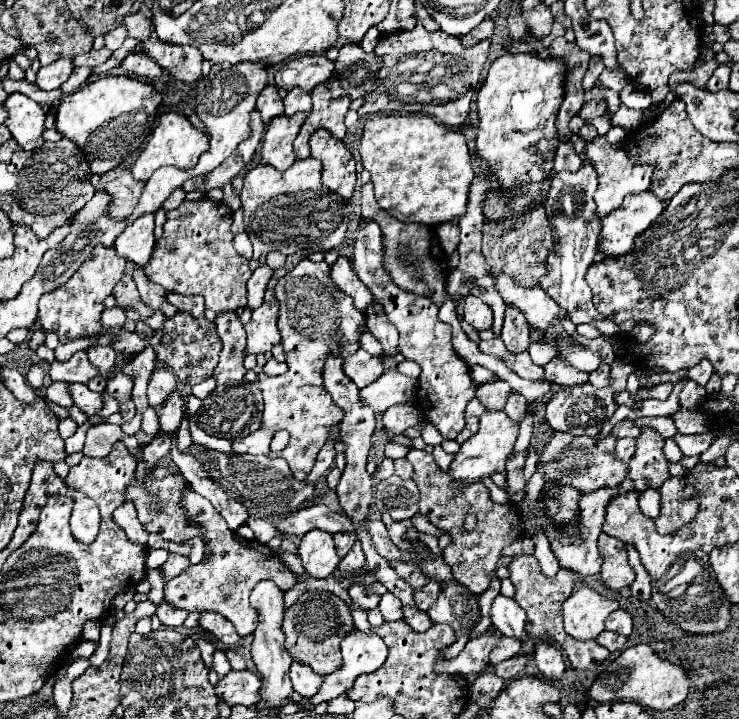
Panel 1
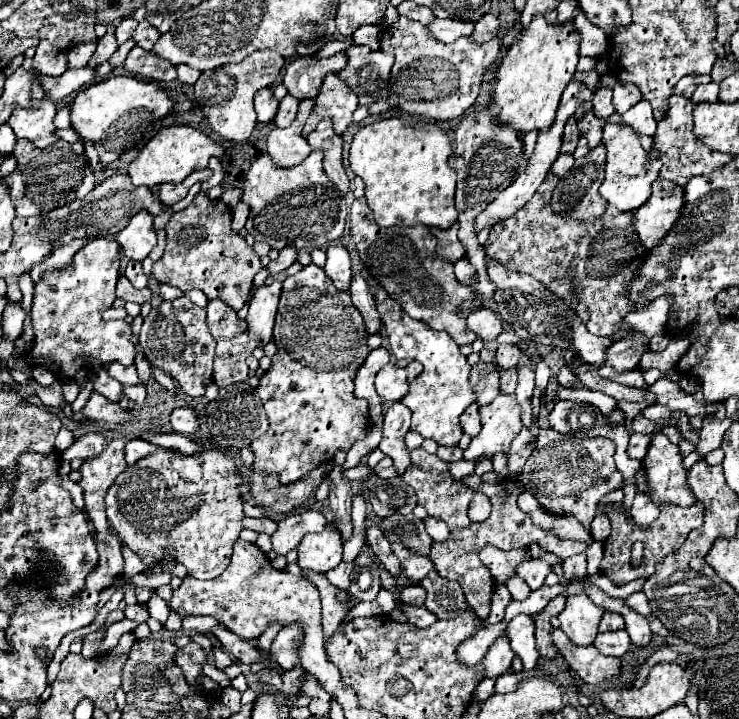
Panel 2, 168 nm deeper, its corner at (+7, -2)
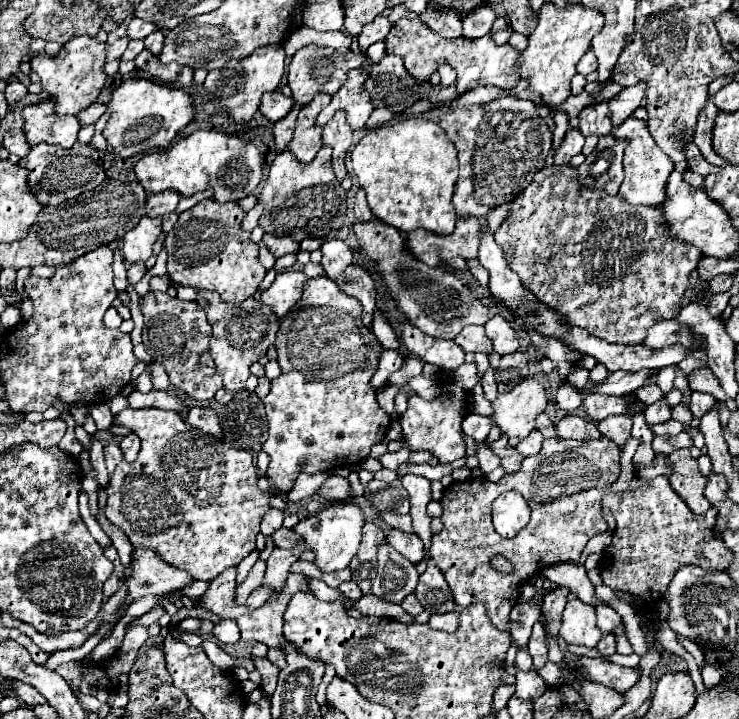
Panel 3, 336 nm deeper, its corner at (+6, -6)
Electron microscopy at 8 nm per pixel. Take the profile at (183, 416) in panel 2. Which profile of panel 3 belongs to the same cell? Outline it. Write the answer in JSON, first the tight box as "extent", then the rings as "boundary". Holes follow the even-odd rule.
{"extent":[184,408,222,436],"boundary":[[[190,408],[184,416],[186,424],[190,424],[192,428],[198,428],[210,436],[222,436],[220,430],[220,420],[216,416],[216,412],[212,408]]]}

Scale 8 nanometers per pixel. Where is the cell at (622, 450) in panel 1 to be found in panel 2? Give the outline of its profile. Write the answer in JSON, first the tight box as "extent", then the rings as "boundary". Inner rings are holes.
{"extent":[627,432,653,460],"boundary":[[[639,432],[631,434],[629,448],[627,448],[629,456],[631,456],[631,458],[637,458],[637,460],[643,460],[643,458],[647,456],[649,446],[651,446],[651,438],[653,438],[651,434],[639,434]]]}

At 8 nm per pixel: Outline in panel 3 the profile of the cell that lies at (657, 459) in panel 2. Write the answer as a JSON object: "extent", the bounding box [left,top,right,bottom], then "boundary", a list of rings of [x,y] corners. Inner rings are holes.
{"extent":[668,448,710,514],"boundary":[[[680,448],[678,452],[672,452],[668,456],[668,464],[672,470],[668,482],[674,488],[674,492],[686,502],[686,506],[694,514],[704,514],[710,508],[710,502],[704,498],[706,476],[698,472],[696,460],[690,456],[686,448]]]}

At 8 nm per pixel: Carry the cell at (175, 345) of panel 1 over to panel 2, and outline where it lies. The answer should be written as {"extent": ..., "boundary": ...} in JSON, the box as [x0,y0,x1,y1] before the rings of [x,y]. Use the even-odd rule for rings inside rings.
{"extent":[139,296,215,398],"boundary":[[[187,296],[163,302],[159,308],[153,308],[145,316],[139,340],[141,340],[141,348],[143,348],[143,354],[147,356],[147,360],[151,364],[167,370],[181,392],[185,392],[187,396],[193,396],[193,398],[199,398],[205,394],[207,386],[213,382],[213,352],[215,352],[215,340],[205,324],[205,308],[195,306]]]}

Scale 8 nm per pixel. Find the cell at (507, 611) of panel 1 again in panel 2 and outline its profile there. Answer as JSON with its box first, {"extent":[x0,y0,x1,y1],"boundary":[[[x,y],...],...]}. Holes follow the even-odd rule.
{"extent":[507,614,539,670],"boundary":[[[519,614],[511,622],[507,622],[507,634],[511,638],[511,648],[523,660],[525,670],[533,670],[539,660],[539,652],[535,648],[535,622],[527,614]]]}

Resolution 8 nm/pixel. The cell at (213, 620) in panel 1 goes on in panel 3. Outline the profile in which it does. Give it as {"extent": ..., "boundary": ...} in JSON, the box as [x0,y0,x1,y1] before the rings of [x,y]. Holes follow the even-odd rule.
{"extent":[252,658,278,694],"boundary":[[[252,658],[254,660],[254,666],[256,670],[260,672],[262,676],[262,690],[266,694],[272,694],[274,688],[276,688],[276,680],[278,680],[278,668],[274,668],[274,664],[268,660],[268,658]]]}

